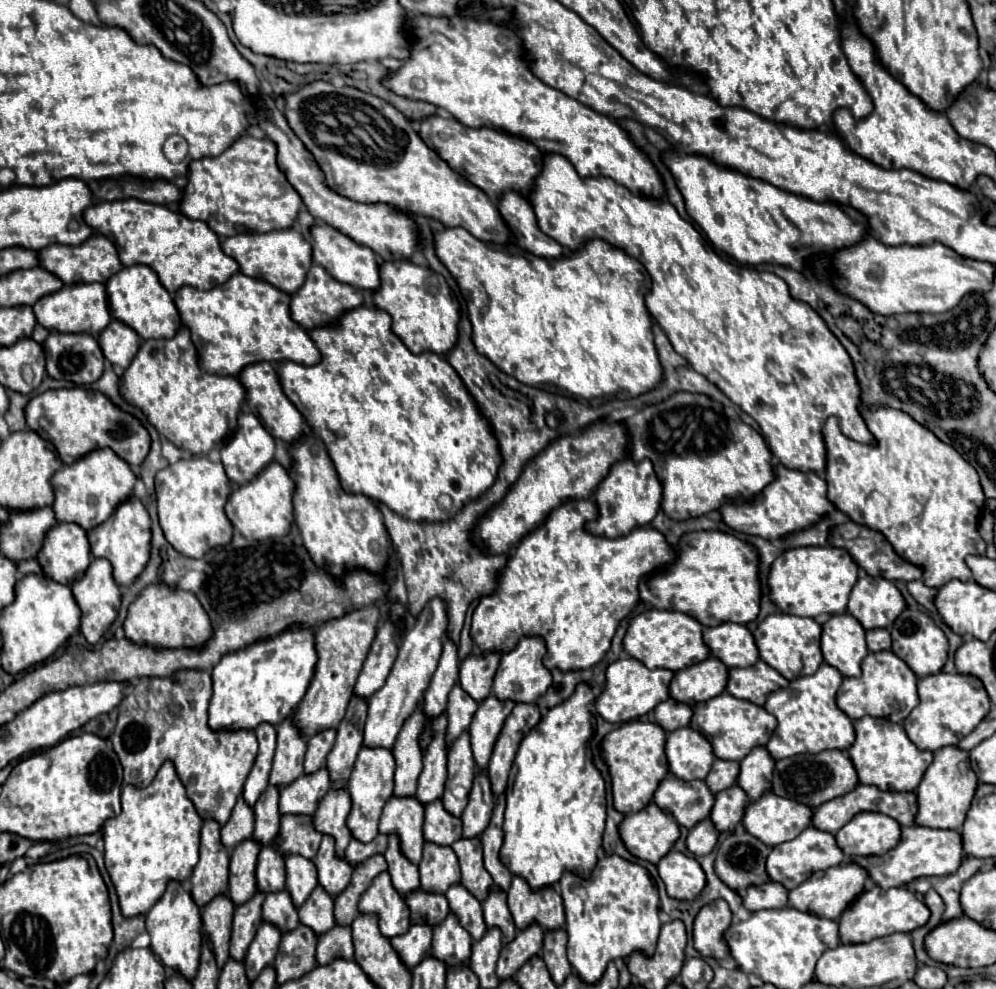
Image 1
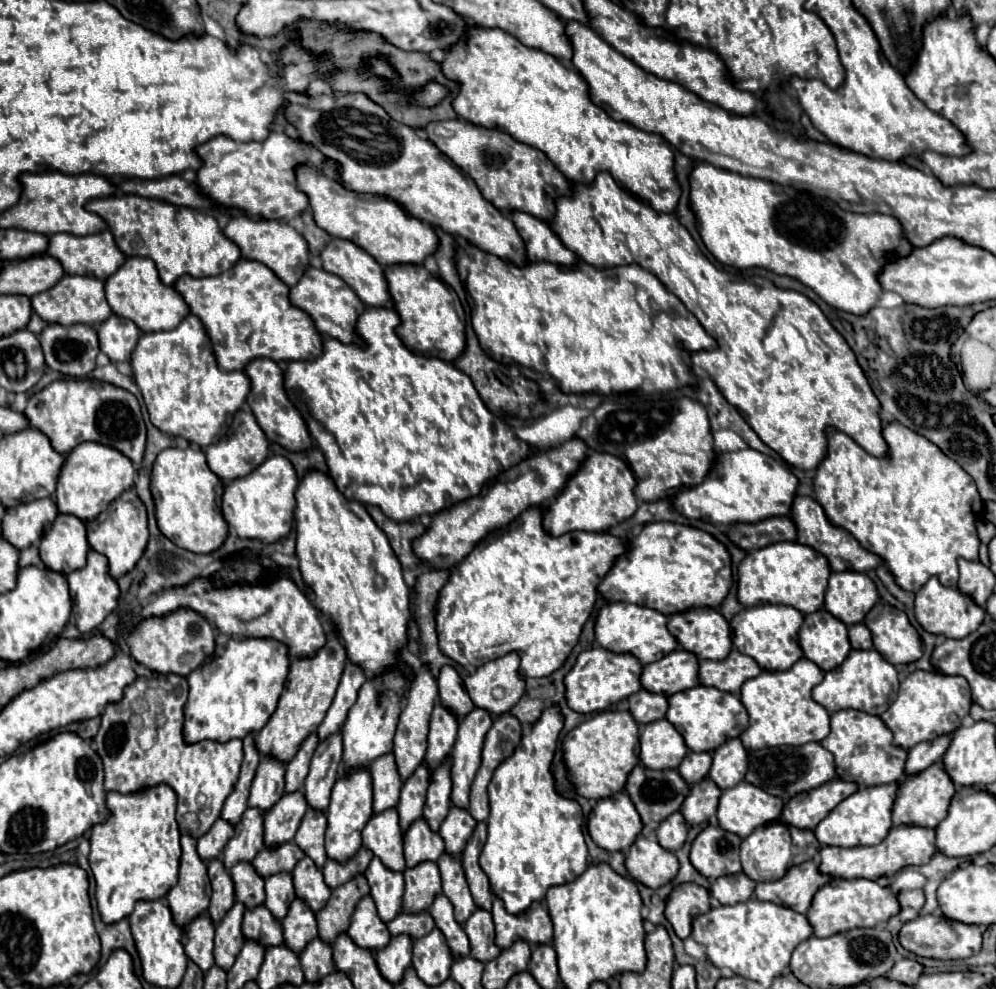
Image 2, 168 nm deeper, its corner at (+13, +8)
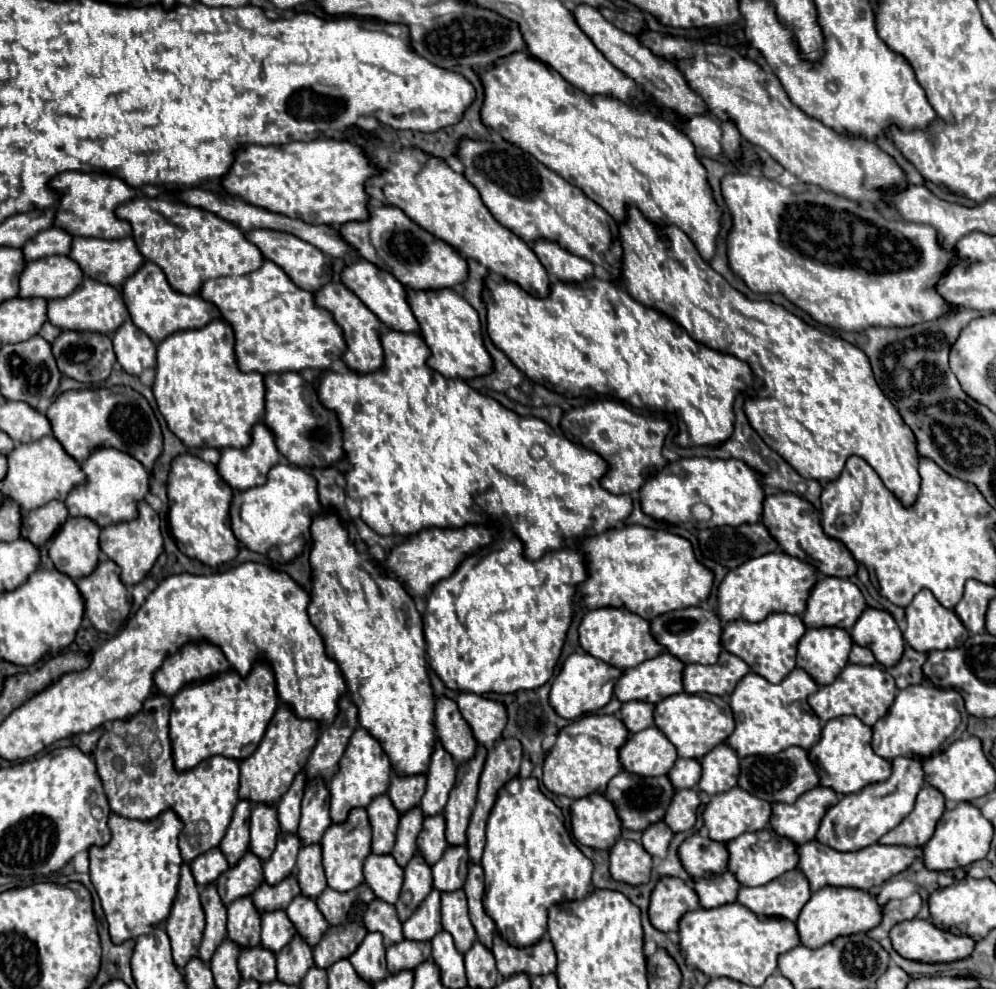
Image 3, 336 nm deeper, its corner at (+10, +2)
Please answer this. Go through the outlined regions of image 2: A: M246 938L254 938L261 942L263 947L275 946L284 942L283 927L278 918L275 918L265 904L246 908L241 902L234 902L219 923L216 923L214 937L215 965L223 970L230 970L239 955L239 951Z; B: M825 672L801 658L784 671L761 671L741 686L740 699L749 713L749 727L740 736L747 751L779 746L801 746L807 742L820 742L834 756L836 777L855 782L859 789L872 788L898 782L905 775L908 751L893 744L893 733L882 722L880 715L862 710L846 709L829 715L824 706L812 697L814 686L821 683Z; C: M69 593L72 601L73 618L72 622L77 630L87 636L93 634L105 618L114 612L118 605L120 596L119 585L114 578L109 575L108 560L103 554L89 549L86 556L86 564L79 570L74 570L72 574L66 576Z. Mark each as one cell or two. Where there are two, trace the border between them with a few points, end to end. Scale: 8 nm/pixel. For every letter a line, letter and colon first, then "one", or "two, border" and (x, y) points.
A: two, border (246, 908), (241, 921), (241, 930), (246, 937)
B: two, border (830, 715), (830, 732), (821, 742)
C: one

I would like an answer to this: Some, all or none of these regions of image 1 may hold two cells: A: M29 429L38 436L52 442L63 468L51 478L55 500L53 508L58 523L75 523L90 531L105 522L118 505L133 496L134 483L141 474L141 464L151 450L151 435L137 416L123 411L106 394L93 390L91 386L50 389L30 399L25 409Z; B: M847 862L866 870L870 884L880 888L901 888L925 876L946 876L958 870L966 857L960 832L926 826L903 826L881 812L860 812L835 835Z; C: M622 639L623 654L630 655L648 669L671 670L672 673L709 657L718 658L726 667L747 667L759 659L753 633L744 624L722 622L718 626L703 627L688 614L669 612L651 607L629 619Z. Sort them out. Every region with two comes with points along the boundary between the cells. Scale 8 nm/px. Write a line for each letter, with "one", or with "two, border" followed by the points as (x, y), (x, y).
A: two, border (63, 465), (76, 461), (91, 449), (109, 447), (119, 457), (124, 459), (138, 475)
B: two, border (902, 827), (899, 841), (888, 851), (870, 855), (850, 854), (847, 857)
C: two, border (703, 627), (701, 638), (711, 656)

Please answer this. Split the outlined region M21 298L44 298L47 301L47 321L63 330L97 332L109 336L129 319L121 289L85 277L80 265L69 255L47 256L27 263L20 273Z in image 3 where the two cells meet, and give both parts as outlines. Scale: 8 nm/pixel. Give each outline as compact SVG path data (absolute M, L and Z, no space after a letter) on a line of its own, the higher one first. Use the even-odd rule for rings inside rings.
M69 255L33 260L20 273L18 296L44 298L46 301L64 298L80 286L84 277L80 265Z
M84 277L80 286L69 296L47 301L47 321L61 331L97 332L111 336L127 319L129 319L129 312L121 289L88 277Z

